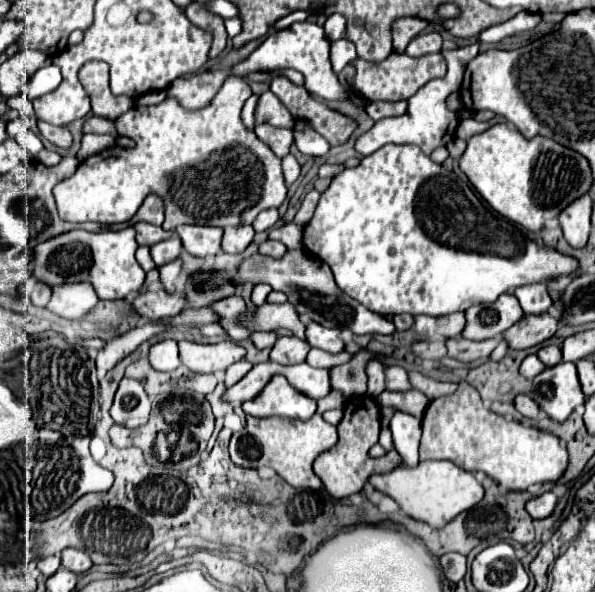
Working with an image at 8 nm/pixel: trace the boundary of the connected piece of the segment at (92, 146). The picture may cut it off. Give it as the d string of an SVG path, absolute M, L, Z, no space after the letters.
M87 133L87 135L83 135L83 141L81 141L81 149L77 153L77 159L83 161L83 159L87 159L91 155L101 153L107 147L113 147L113 145L115 145L115 137L109 135L109 133L105 133L105 135Z

